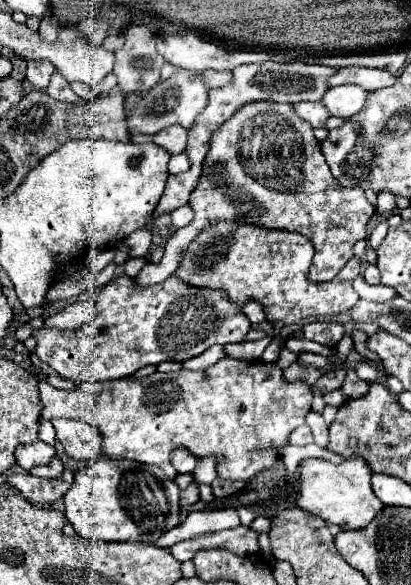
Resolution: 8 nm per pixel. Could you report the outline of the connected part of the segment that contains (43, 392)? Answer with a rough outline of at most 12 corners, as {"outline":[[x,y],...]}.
{"outline":[[222,358],[142,380],[38,384],[102,452],[174,480],[174,448],[252,480],[304,424],[310,384]]}

